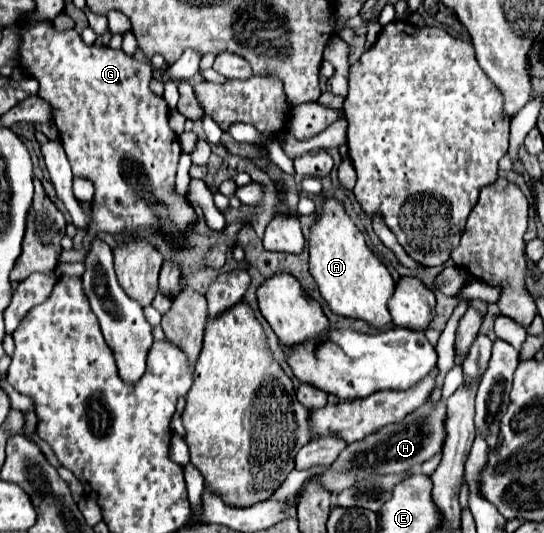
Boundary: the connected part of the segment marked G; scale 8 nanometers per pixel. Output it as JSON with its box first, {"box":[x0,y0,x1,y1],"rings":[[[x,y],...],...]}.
{"box":[18,20,196,238],"rings":[[[32,20],[22,28],[22,56],[18,56],[18,66],[26,76],[38,80],[38,96],[52,108],[52,124],[60,134],[60,142],[70,160],[74,176],[88,178],[96,188],[92,200],[92,234],[114,232],[112,228],[120,222],[118,218],[124,218],[120,222],[124,228],[152,226],[172,238],[180,238],[182,232],[194,226],[196,214],[184,198],[174,194],[176,166],[182,148],[178,136],[168,124],[170,110],[164,98],[154,96],[148,88],[152,66],[148,62],[138,62],[136,58],[130,58],[122,50],[114,50],[110,46],[88,46],[82,42],[76,30],[54,32],[50,24],[50,20]]]}

